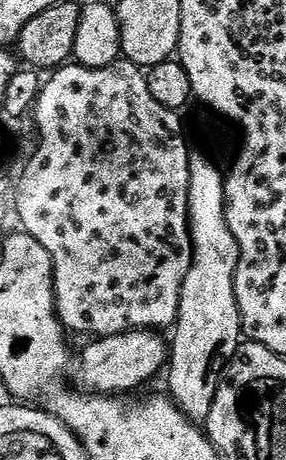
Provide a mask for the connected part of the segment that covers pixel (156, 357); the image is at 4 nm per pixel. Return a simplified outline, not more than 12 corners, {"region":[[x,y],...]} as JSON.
{"region":[[157,331],[96,338],[80,355],[84,392],[126,396],[169,363]]}

